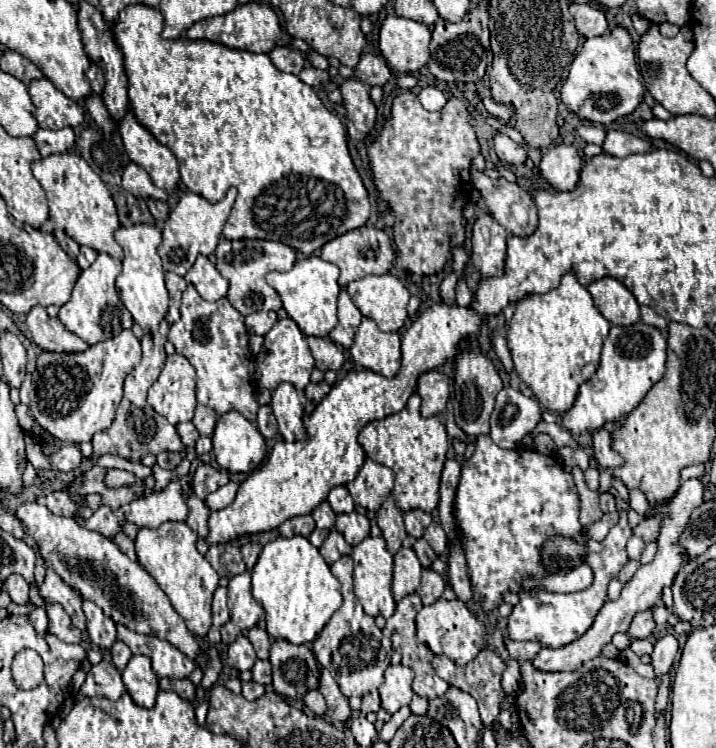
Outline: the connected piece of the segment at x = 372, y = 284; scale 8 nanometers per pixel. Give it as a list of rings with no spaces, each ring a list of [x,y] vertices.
[[[365,275],[363,279],[349,283],[347,293],[363,317],[373,319],[381,331],[401,331],[407,323],[407,303],[411,295],[395,275]]]

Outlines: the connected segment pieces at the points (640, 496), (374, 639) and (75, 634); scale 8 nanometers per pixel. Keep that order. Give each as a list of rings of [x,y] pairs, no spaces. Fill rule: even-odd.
[[[631,489],[631,509],[635,509],[637,513],[641,513],[641,515],[649,515],[649,513],[653,513],[651,511],[651,507],[649,507],[649,501],[645,499],[645,493],[643,491],[637,491],[637,489]]]
[[[343,555],[331,565],[331,571],[341,583],[343,605],[325,625],[319,639],[313,641],[313,653],[317,661],[333,675],[345,697],[361,697],[365,693],[377,691],[383,683],[383,671],[389,667],[391,657],[391,639],[383,639],[383,633],[375,625],[375,619],[365,615],[359,599],[353,593],[353,559],[349,555]]]
[[[45,601],[45,613],[49,617],[49,629],[47,631],[51,635],[55,635],[67,643],[79,643],[81,641],[81,631],[71,625],[69,615],[65,613],[65,609],[59,603]]]

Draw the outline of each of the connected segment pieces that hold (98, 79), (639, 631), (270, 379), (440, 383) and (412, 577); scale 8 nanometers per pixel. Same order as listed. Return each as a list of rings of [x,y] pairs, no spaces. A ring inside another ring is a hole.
[[[93,63],[93,65],[89,67],[89,71],[87,71],[87,77],[89,77],[89,81],[91,81],[93,93],[95,93],[95,95],[101,95],[101,93],[103,93],[103,87],[105,87],[105,75],[103,75],[103,71]]]
[[[647,609],[647,611],[641,611],[641,613],[635,613],[633,621],[631,621],[631,627],[629,627],[629,635],[635,637],[635,639],[645,639],[653,633],[655,629],[655,621],[653,621],[653,611]]]
[[[281,315],[279,321],[273,325],[273,329],[265,335],[263,349],[259,351],[259,355],[255,359],[257,383],[269,391],[273,391],[279,383],[285,383],[285,381],[295,385],[295,389],[305,389],[313,367],[315,367],[315,363],[313,363],[313,355],[307,345],[307,337],[299,331],[299,327],[293,319],[289,319],[287,315]]]
[[[437,369],[425,371],[417,381],[417,393],[421,397],[421,415],[439,415],[447,407],[449,377]]]
[[[401,549],[395,555],[395,571],[393,571],[393,599],[401,601],[405,595],[415,593],[421,579],[421,563],[413,549]]]

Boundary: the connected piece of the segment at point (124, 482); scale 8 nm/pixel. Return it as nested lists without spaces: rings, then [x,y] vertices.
[[[107,469],[105,473],[105,485],[107,487],[127,487],[127,485],[135,485],[135,475],[123,469]]]

